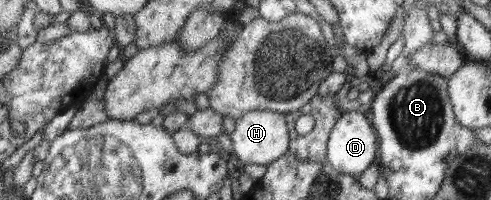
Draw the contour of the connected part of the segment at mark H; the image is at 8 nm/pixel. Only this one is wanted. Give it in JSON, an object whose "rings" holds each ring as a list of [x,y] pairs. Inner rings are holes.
{"rings":[[[255,110],[244,113],[236,120],[235,130],[230,135],[233,152],[245,165],[267,165],[283,157],[289,149],[289,133],[286,116],[269,110]]]}

